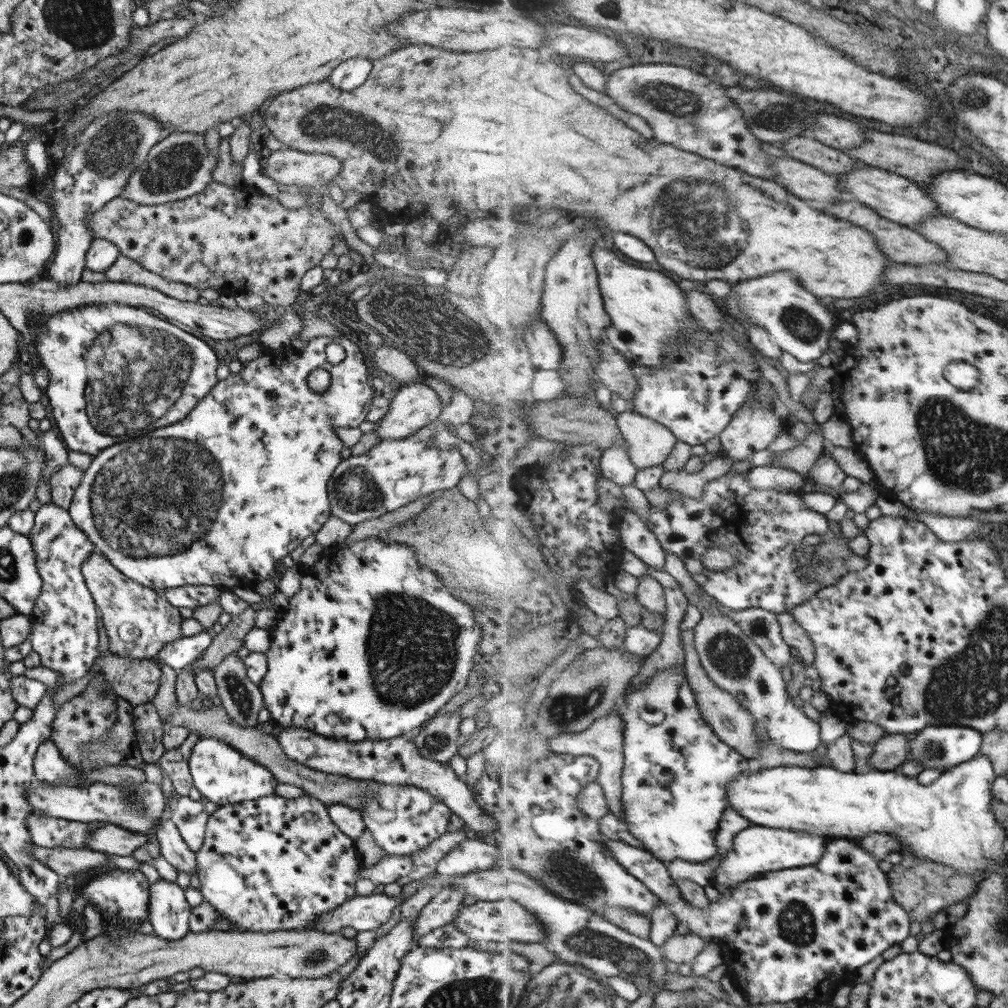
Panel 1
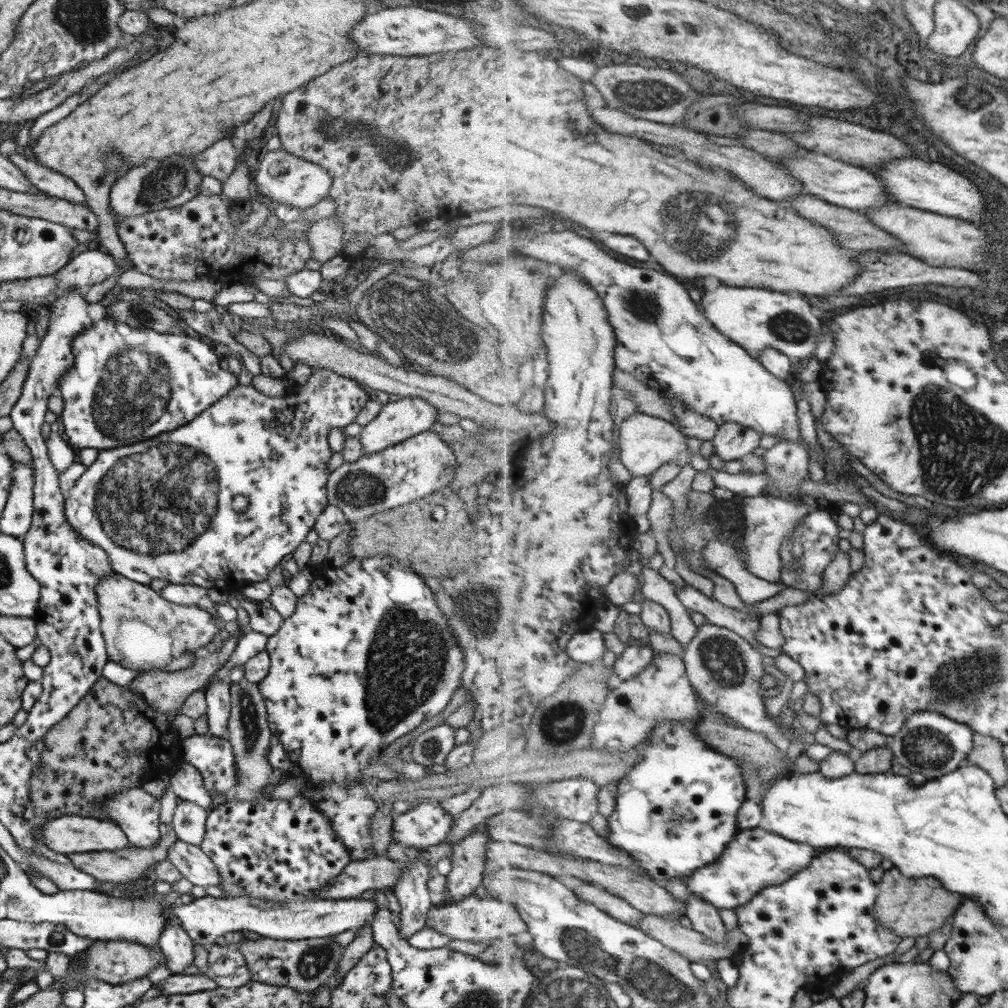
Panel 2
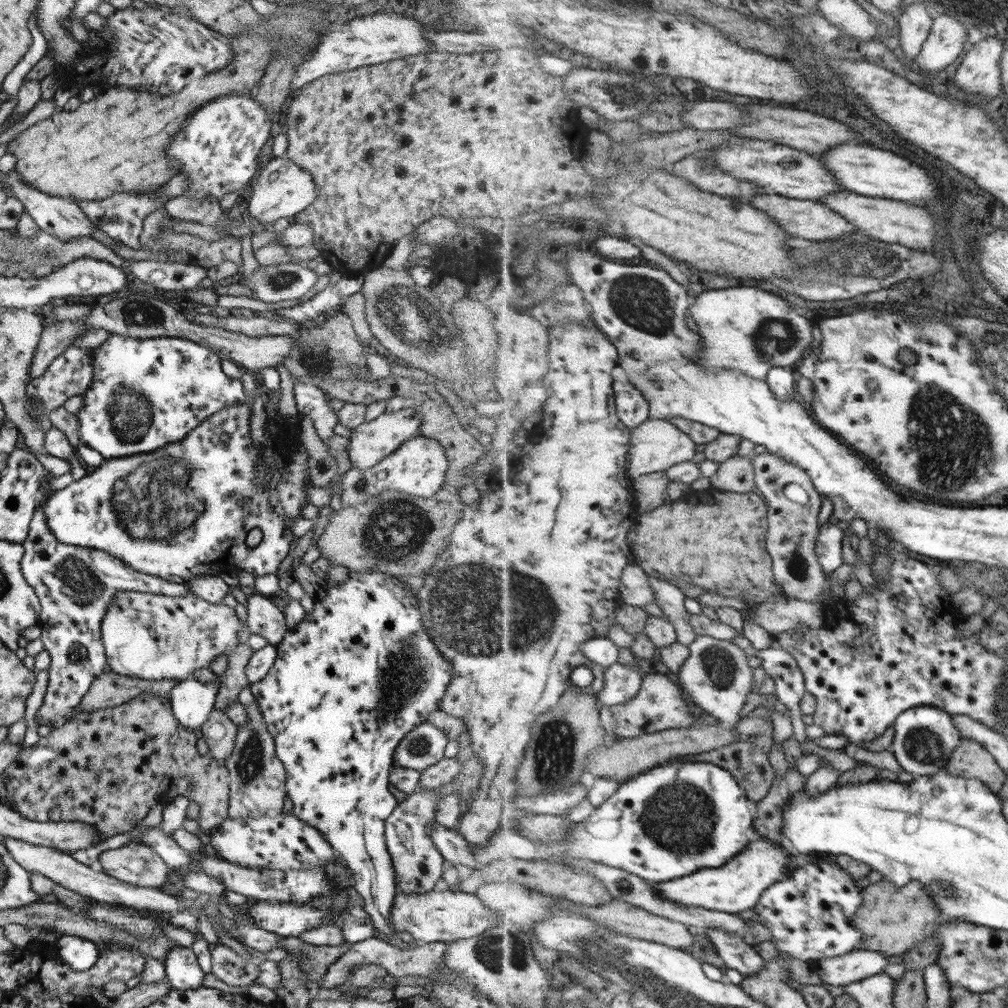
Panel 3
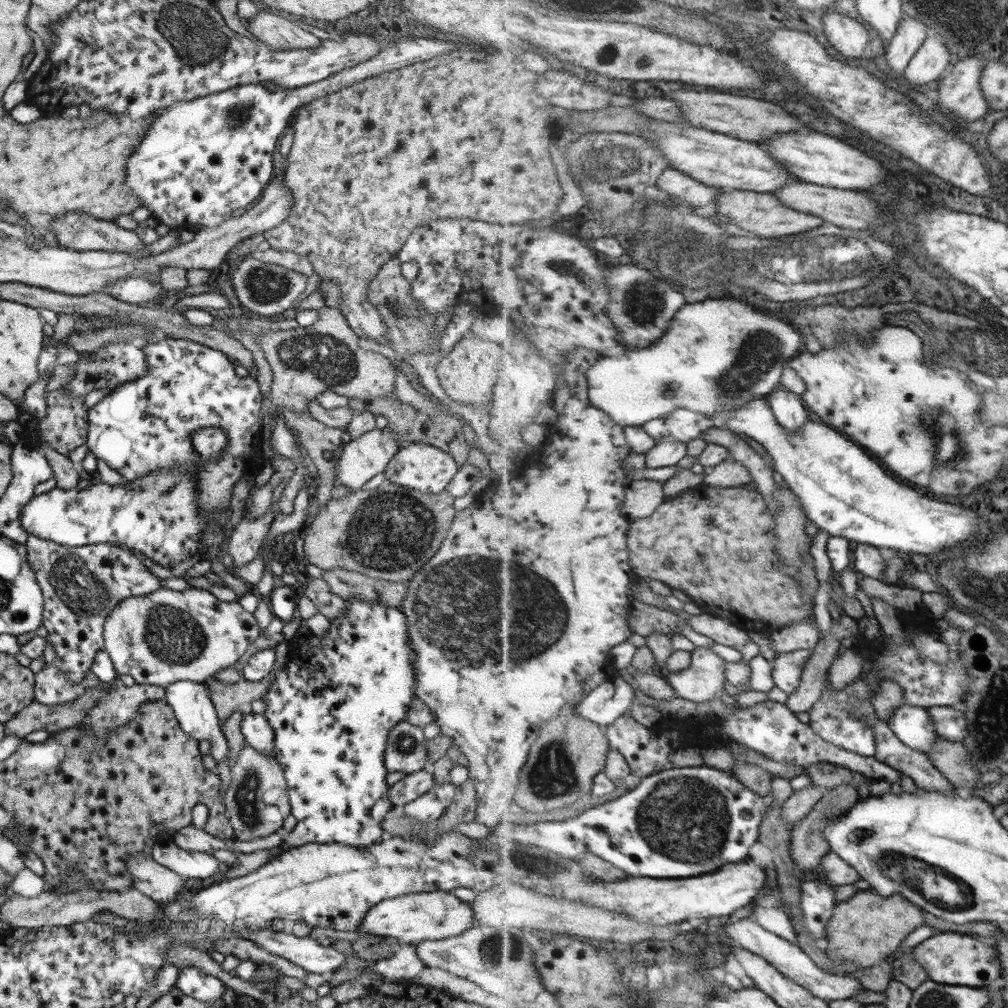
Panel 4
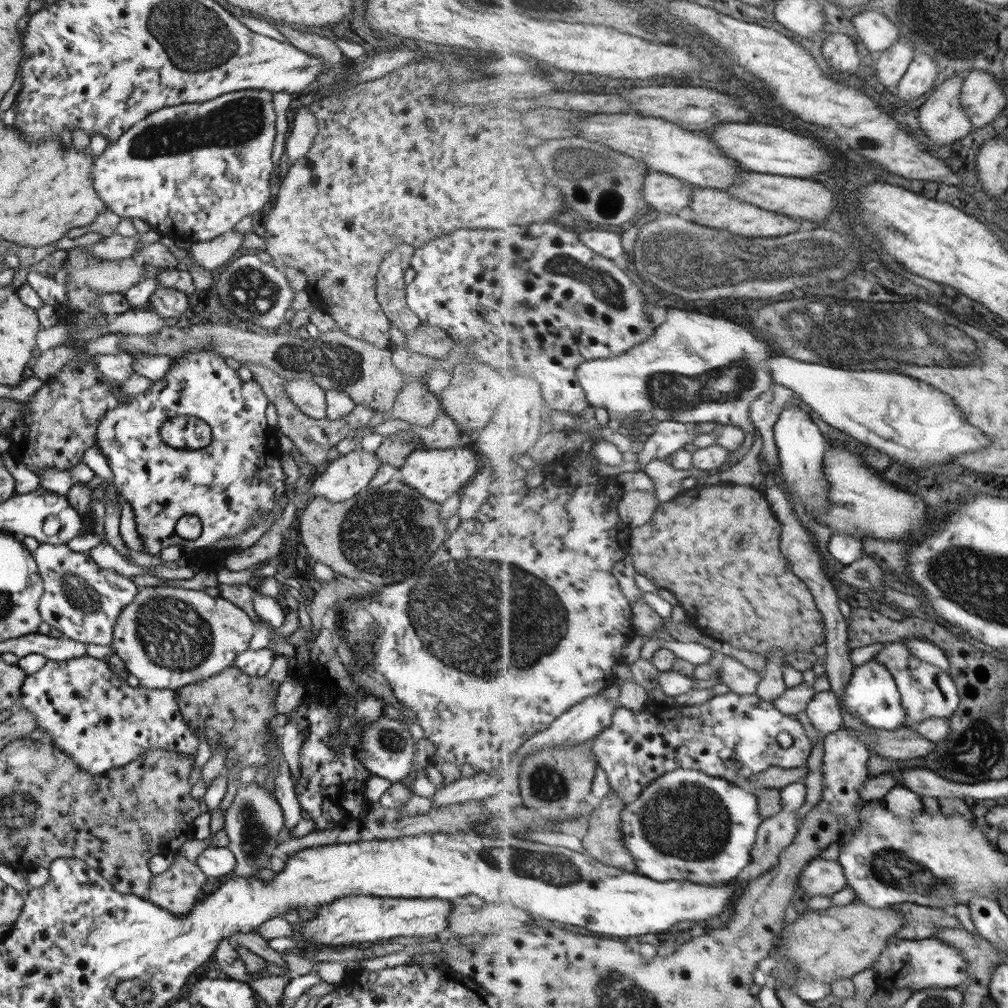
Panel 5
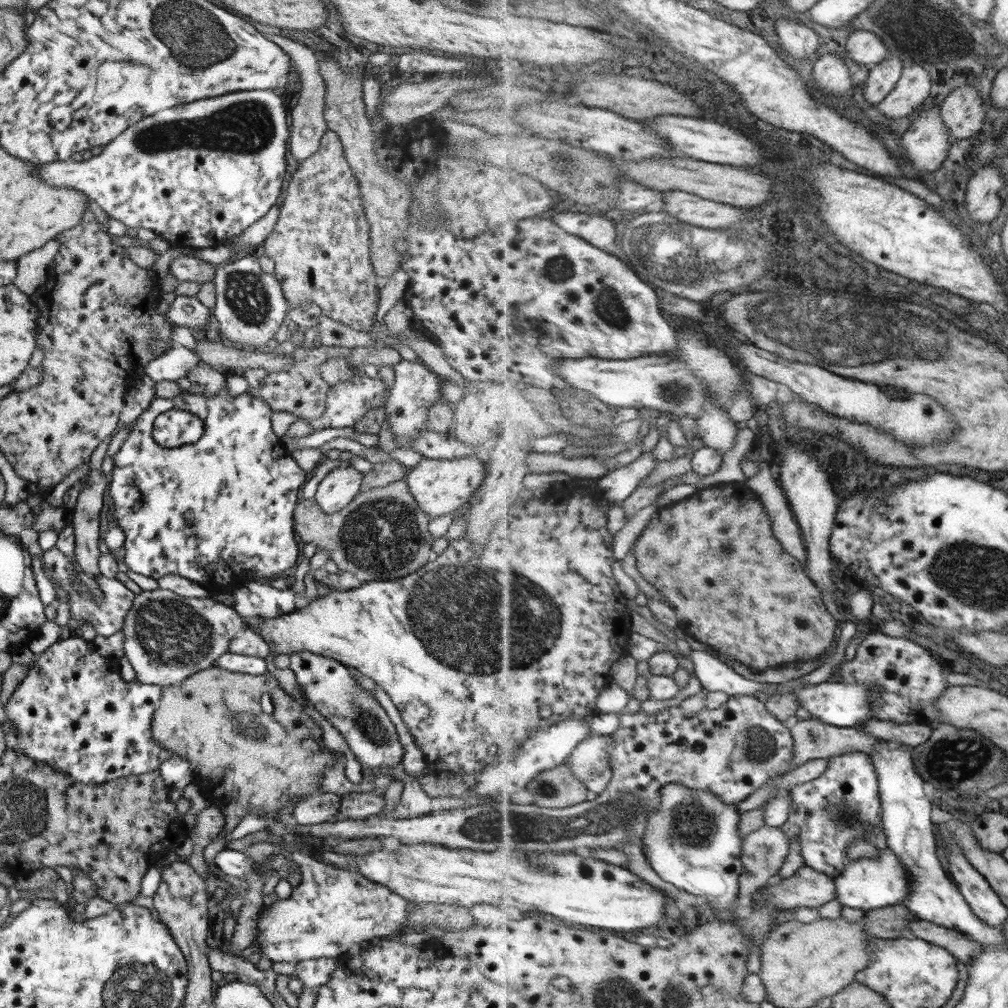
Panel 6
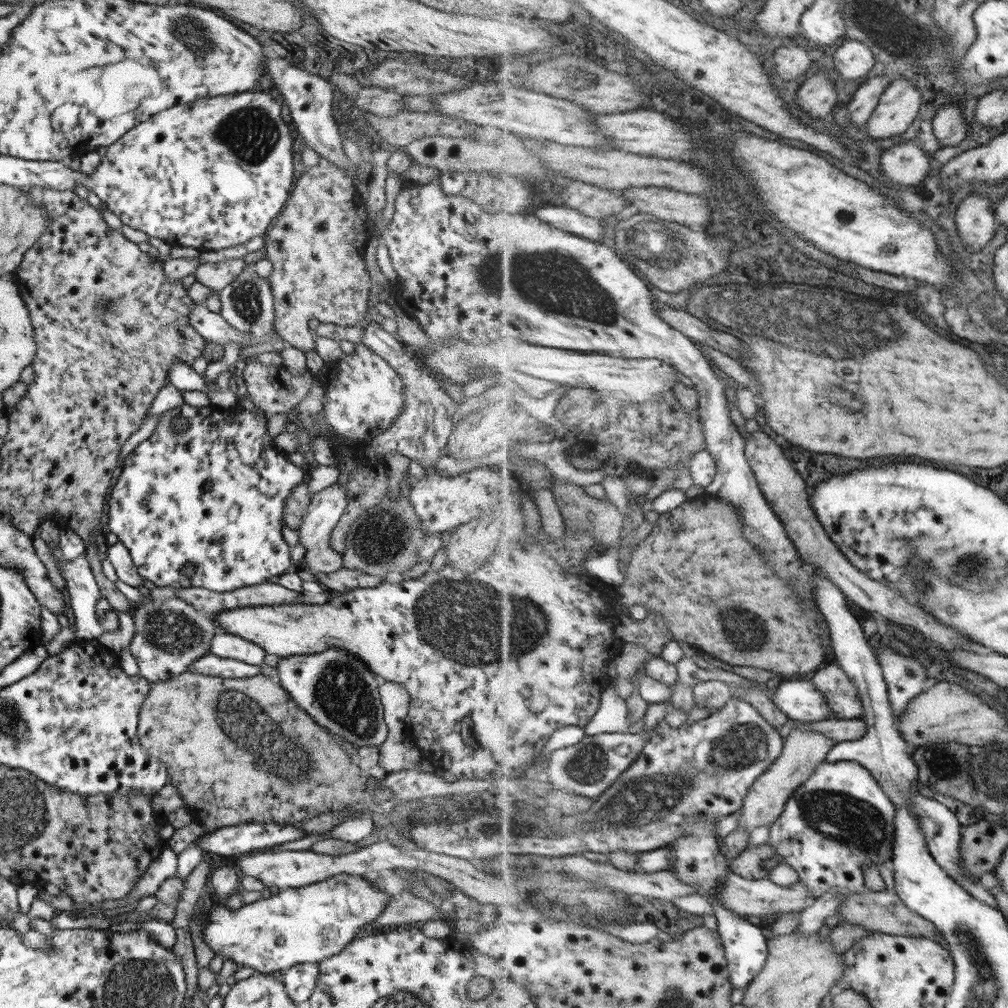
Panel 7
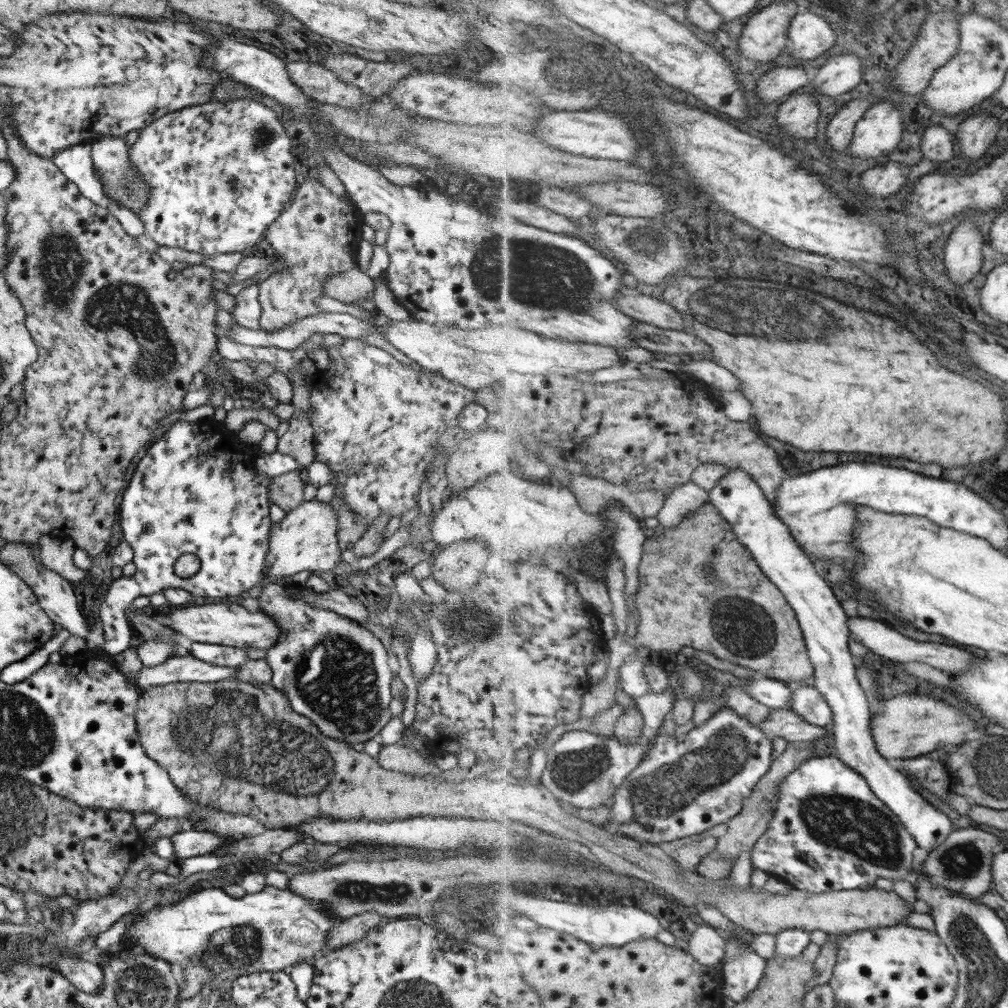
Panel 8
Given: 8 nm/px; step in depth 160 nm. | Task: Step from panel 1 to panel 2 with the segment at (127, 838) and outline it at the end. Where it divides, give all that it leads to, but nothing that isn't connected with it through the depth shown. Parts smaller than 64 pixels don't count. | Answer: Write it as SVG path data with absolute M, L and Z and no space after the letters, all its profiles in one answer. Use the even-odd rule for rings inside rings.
M60 816L47 821L41 828L41 832L42 842L60 858L75 853L119 850L130 844L123 831L115 823L93 817Z

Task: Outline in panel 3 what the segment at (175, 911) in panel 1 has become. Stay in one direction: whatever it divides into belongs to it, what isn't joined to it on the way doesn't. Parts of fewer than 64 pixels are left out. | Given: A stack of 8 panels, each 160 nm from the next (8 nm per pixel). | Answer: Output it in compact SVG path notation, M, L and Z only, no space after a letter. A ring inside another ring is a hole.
M179 945L169 950L169 956L161 960L165 977L172 989L197 990L203 988L204 973L200 970L191 948Z

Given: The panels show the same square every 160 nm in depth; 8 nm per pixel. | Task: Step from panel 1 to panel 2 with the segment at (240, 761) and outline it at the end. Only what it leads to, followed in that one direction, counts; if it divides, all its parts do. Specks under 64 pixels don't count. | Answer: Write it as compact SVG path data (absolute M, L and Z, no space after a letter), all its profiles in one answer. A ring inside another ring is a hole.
M194 733L180 741L180 754L181 761L197 769L205 790L232 796L240 774L227 738Z

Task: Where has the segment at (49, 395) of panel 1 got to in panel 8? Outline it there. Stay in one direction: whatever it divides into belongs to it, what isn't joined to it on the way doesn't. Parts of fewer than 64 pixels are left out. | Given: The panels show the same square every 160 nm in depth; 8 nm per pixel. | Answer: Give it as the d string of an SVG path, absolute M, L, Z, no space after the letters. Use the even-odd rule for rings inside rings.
M211 418L200 423L177 420L136 460L135 470L120 495L116 512L123 541L132 548L135 573L129 578L120 577L110 582L97 612L104 638L101 647L107 655L113 656L128 648L131 632L124 609L131 606L131 601L137 596L157 594L164 588L177 587L193 596L225 598L238 596L263 579L263 561L268 551L272 523L268 515L269 478L259 474L253 464L259 451L258 446L241 442ZM182 554L193 554L199 560L198 572L185 579L177 578L173 572L174 562Z

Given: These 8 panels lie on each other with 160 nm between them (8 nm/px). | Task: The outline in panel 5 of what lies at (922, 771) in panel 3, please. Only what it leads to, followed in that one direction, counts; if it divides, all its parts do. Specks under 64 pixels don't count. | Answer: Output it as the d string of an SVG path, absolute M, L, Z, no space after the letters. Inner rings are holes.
M871 658L854 669L850 683L846 686L846 697L839 698L839 702L841 708L849 709L853 716L875 729L899 730L907 721L908 710L903 706L895 677L877 659Z

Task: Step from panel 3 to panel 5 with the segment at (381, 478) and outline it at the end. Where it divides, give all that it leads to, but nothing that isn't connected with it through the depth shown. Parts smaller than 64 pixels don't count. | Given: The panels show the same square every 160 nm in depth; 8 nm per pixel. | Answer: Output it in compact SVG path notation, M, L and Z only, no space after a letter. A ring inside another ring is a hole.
M454 447L451 449L418 448L405 458L403 466L397 471L396 478L413 488L417 494L421 494L427 501L443 503L453 494L457 494L477 474L479 462L471 449Z

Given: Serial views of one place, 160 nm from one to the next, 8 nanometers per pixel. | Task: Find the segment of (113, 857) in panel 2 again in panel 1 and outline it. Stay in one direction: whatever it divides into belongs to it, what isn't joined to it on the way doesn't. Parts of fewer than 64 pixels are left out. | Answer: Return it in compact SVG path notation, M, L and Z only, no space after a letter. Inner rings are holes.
M30 846L30 854L60 877L73 876L89 868L107 868L108 858L89 848L53 848Z

